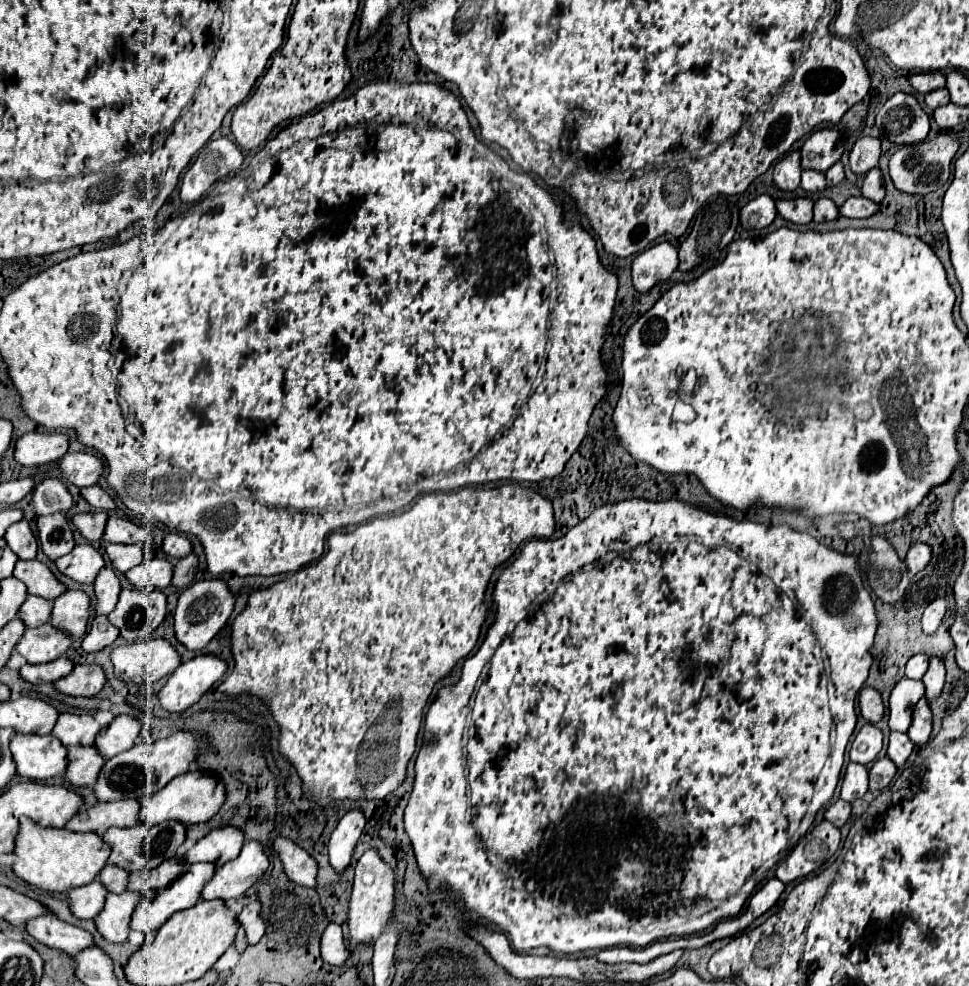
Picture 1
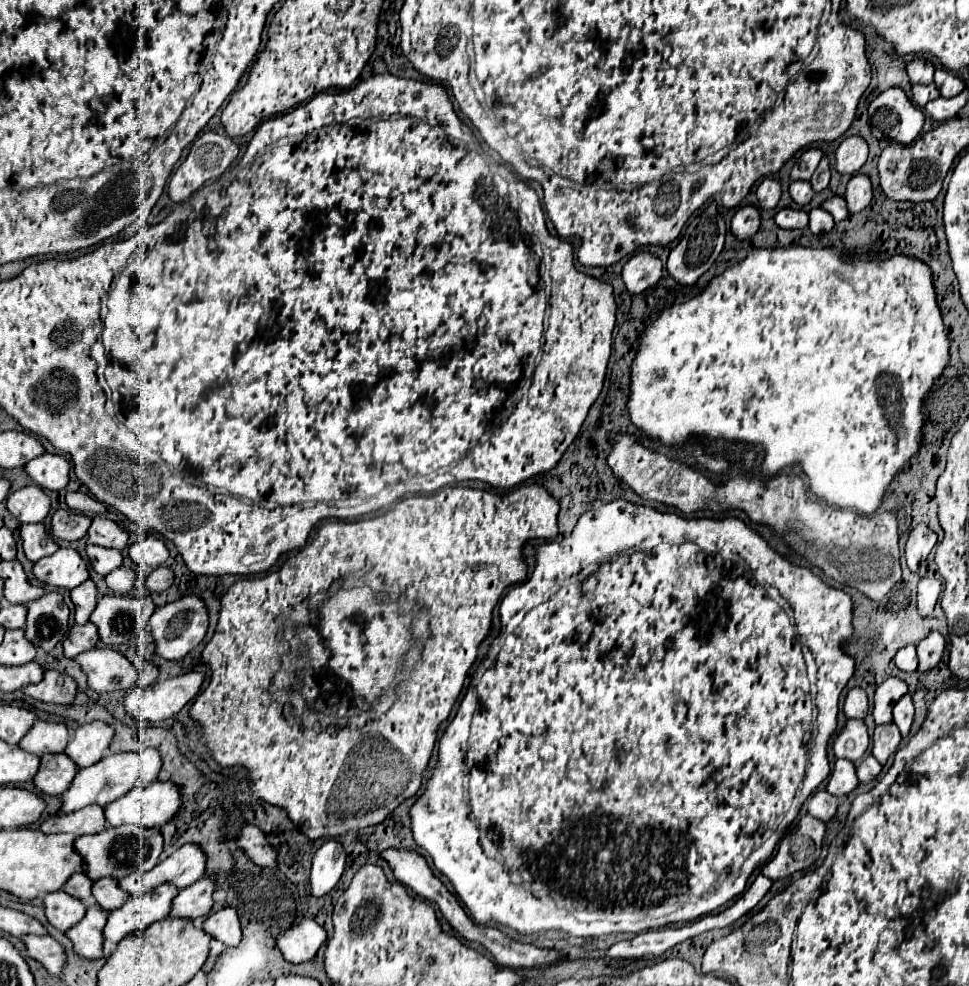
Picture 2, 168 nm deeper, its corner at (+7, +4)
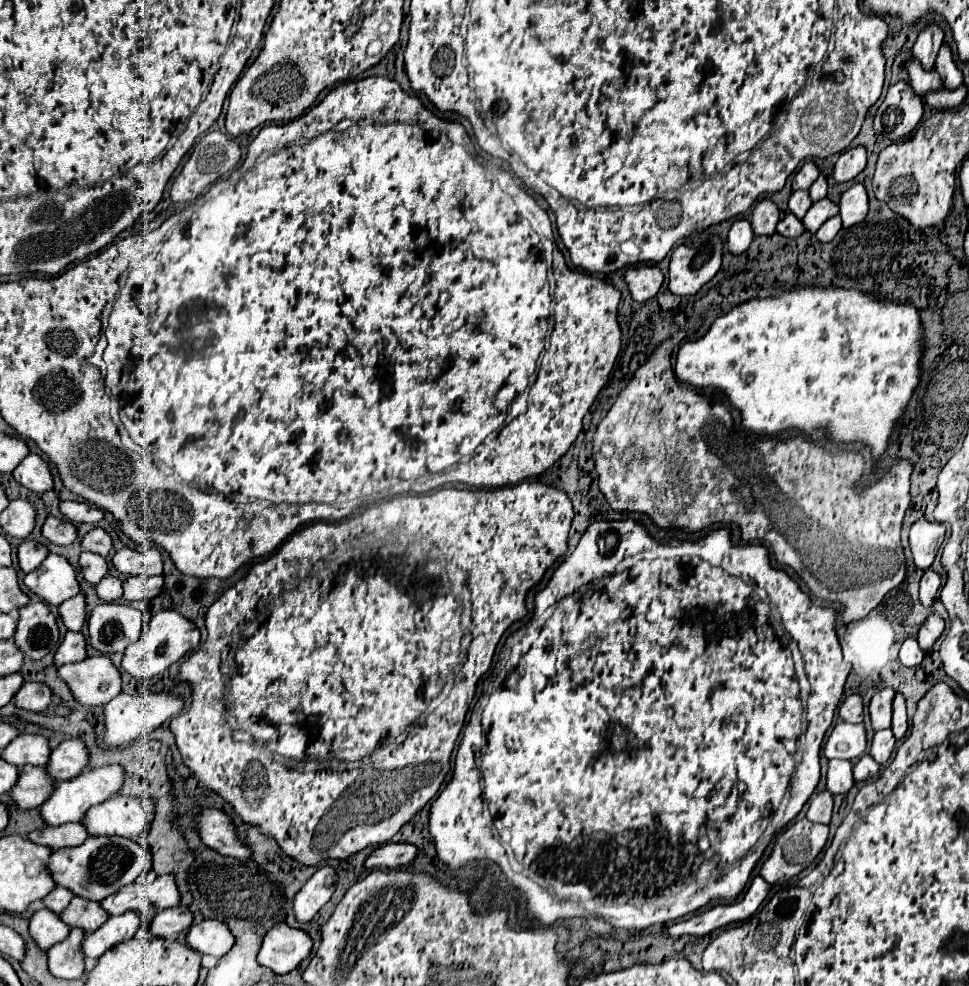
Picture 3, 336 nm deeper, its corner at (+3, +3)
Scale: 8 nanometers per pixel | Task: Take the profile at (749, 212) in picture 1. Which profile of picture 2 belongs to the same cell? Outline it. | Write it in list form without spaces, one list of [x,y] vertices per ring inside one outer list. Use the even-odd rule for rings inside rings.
[[[752,205],[740,207],[732,217],[732,235],[740,241],[750,239],[760,227],[760,211]]]

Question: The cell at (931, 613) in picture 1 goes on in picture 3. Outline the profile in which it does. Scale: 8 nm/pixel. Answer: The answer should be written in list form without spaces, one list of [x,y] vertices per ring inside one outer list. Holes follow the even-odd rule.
[[[928,568],[928,570],[924,572],[922,580],[920,580],[920,602],[922,602],[926,608],[930,608],[930,606],[934,604],[934,598],[936,598],[936,594],[938,594],[938,590],[940,590],[940,584],[942,584],[940,574],[934,572],[932,568]]]

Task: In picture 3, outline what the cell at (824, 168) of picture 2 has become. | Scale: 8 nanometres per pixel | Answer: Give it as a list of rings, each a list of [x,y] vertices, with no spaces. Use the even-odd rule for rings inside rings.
[[[820,174],[818,180],[812,184],[810,188],[810,198],[816,202],[816,200],[822,200],[828,192],[828,182],[826,182],[826,174]]]

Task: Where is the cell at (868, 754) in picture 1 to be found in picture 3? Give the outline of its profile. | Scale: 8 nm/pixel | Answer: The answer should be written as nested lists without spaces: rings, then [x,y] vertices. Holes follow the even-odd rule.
[[[838,722],[828,736],[828,742],[824,746],[826,758],[844,758],[844,760],[856,760],[866,750],[866,730],[864,724],[846,724]]]

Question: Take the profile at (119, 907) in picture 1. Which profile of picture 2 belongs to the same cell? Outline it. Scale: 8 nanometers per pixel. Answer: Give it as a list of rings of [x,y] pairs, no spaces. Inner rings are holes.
[[[88,905],[84,919],[66,931],[66,937],[80,957],[90,961],[102,957],[102,925],[106,925],[106,919],[108,915],[102,915],[98,907]]]

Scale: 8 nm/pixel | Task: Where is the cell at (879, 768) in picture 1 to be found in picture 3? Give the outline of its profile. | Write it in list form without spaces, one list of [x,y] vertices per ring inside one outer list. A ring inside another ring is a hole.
[[[864,754],[854,766],[854,780],[864,782],[864,780],[874,778],[878,772],[880,772],[880,766],[876,764],[876,760],[870,754]]]

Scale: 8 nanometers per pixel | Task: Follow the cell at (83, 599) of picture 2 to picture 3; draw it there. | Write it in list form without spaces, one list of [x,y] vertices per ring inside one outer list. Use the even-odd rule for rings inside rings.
[[[78,594],[78,596],[72,596],[70,600],[64,600],[58,608],[64,624],[68,630],[80,630],[86,622],[86,594]]]

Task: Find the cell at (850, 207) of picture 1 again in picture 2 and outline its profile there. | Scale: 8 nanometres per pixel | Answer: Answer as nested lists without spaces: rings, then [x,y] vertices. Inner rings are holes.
[[[828,197],[826,201],[822,201],[822,203],[820,203],[820,207],[822,207],[822,209],[826,209],[826,211],[834,217],[834,221],[836,221],[836,223],[848,217],[844,197]]]

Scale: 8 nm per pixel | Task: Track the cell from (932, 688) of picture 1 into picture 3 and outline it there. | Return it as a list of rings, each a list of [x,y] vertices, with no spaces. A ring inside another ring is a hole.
[[[932,614],[920,628],[916,640],[920,644],[920,648],[928,654],[932,650],[932,646],[936,644],[936,640],[940,638],[940,634],[944,632],[944,620],[938,614]]]

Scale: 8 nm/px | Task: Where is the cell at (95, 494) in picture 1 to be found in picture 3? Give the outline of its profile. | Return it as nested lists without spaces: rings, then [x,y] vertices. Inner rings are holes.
[[[66,500],[60,504],[60,512],[74,524],[82,524],[82,522],[100,522],[104,518],[104,512],[92,504],[84,504],[84,502],[74,502],[74,500]]]

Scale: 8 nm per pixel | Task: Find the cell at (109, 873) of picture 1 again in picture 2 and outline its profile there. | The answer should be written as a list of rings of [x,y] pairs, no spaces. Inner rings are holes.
[[[74,873],[74,875],[64,883],[62,891],[66,891],[68,895],[72,895],[72,897],[76,897],[76,899],[80,899],[80,901],[86,903],[86,901],[90,899],[90,887],[92,887],[92,883],[94,883],[94,881],[86,879],[82,873]]]

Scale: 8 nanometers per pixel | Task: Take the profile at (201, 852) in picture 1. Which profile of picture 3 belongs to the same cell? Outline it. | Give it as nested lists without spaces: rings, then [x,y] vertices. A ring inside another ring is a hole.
[[[174,875],[158,876],[151,884],[128,884],[118,892],[102,900],[102,906],[110,914],[122,914],[126,910],[144,910],[144,904],[154,904],[158,910],[180,904],[180,890]]]

